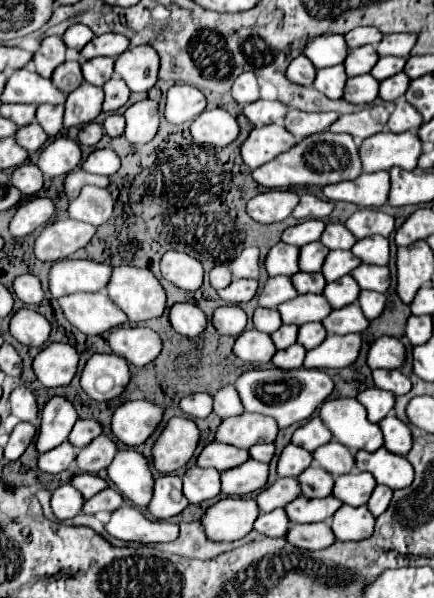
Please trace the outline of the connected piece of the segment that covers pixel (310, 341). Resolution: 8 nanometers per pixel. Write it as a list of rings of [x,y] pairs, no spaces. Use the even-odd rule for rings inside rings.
[[[302,324],[300,332],[298,332],[298,342],[306,348],[312,350],[318,344],[322,344],[326,338],[326,330],[322,324]]]

